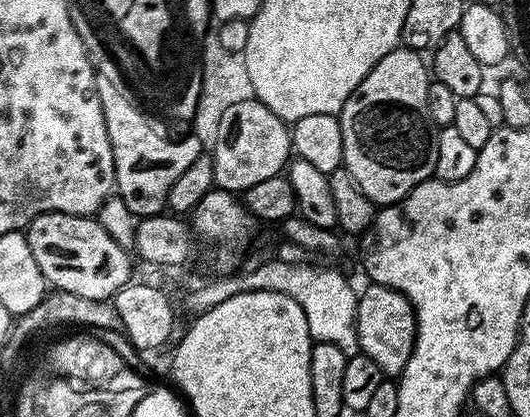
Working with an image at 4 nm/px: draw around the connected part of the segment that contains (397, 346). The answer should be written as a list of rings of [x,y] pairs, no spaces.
[[[370,283],[366,292],[361,292],[358,301],[358,346],[361,354],[372,357],[380,365],[383,376],[401,376],[408,357],[412,357],[416,320],[414,307],[399,291]]]

